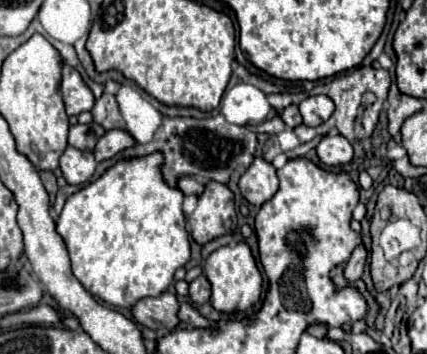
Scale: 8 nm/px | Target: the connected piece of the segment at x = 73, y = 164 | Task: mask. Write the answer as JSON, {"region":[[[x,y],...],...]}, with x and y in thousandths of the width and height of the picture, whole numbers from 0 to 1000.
{"region":[[[157,415],[148,427],[148,438],[138,444],[138,472],[143,472],[143,489],[157,517],[199,523],[218,500],[227,455],[222,455],[218,432],[204,432],[204,427],[190,427],[176,415]]]}

